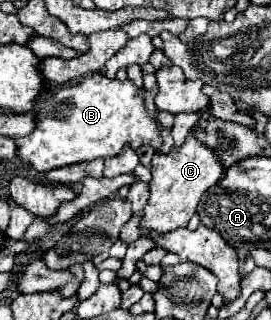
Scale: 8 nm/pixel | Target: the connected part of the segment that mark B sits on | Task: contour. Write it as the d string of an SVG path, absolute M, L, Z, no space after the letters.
M94 73L94 75L86 77L84 81L80 81L78 85L64 87L54 97L40 101L36 105L36 113L38 113L36 129L28 137L16 137L18 157L22 161L26 161L28 165L32 165L36 171L46 173L56 167L92 161L96 157L106 159L106 157L122 155L126 145L132 149L140 149L142 145L150 145L152 149L160 149L162 147L162 127L156 117L148 115L144 97L146 97L144 87L136 87L130 79L124 79L124 81L108 79L102 73Z

